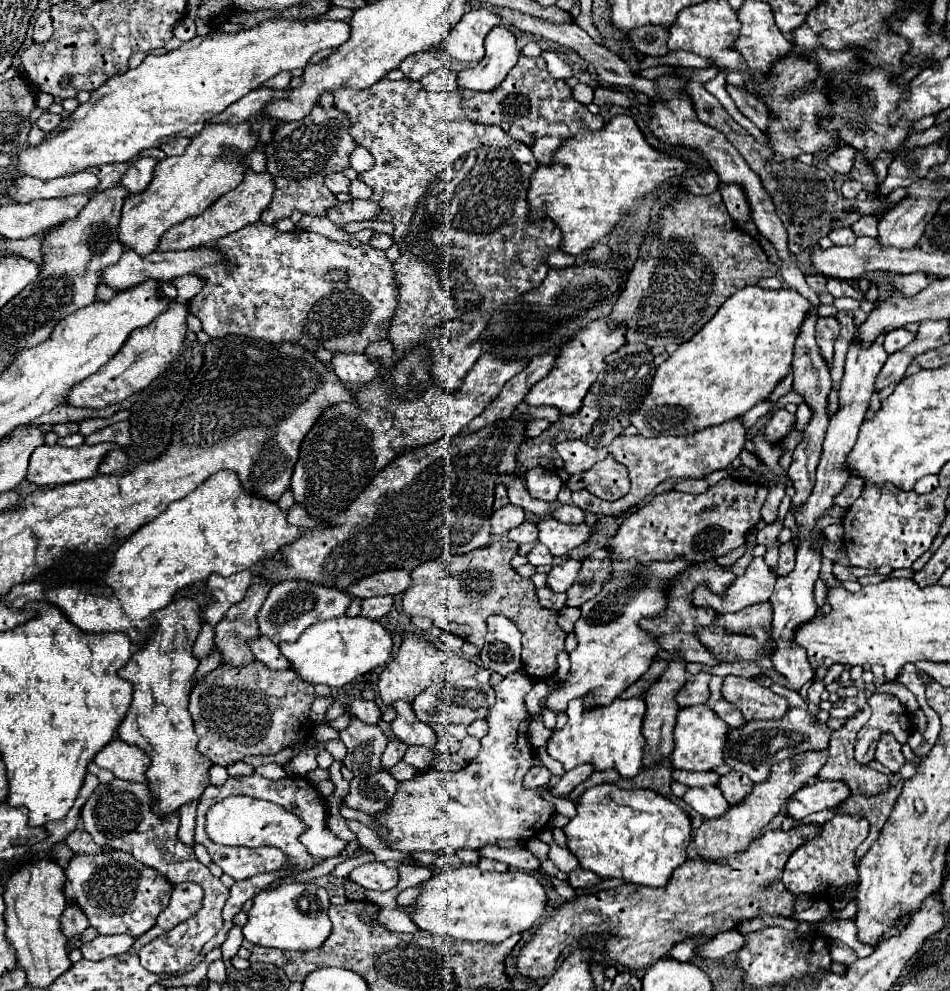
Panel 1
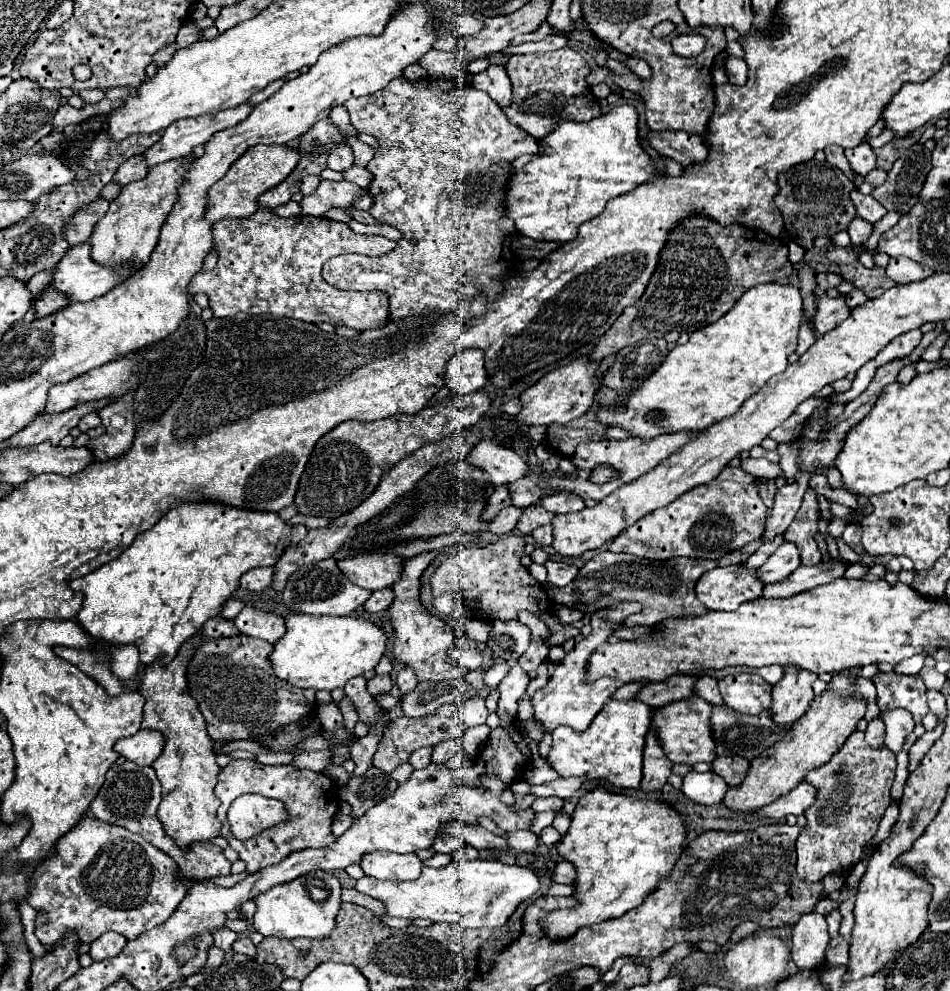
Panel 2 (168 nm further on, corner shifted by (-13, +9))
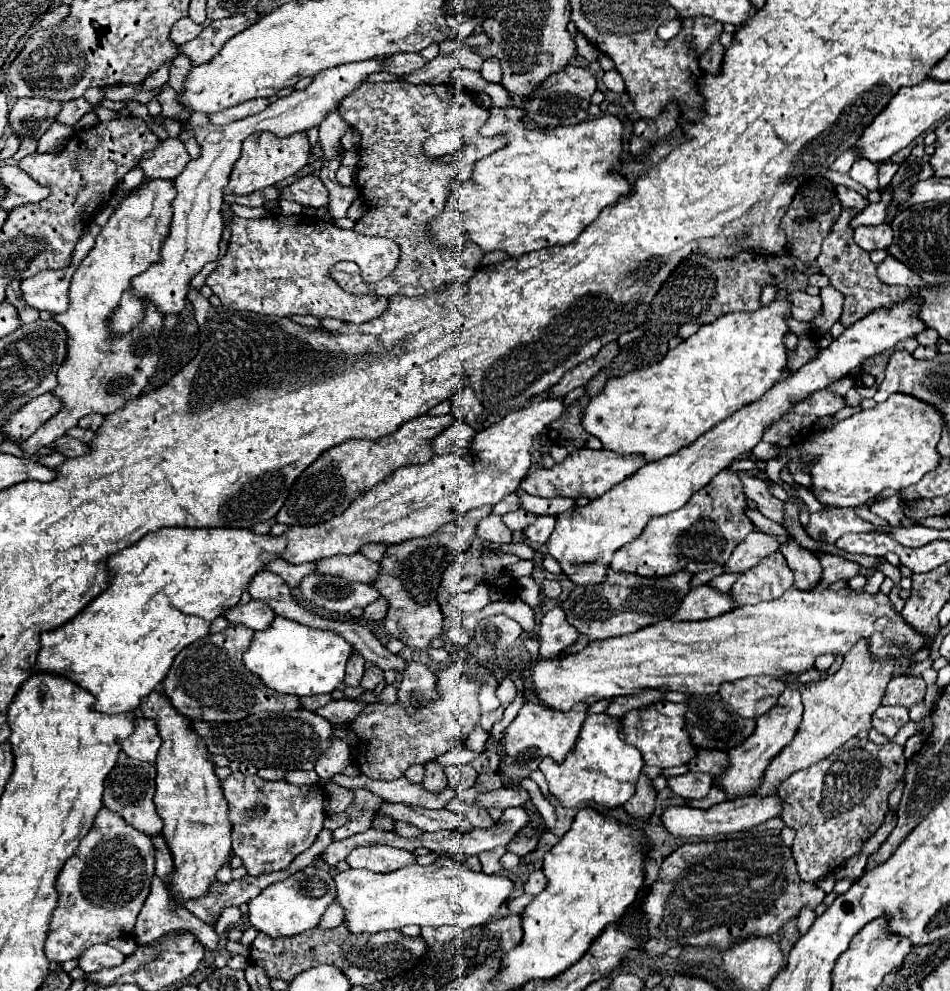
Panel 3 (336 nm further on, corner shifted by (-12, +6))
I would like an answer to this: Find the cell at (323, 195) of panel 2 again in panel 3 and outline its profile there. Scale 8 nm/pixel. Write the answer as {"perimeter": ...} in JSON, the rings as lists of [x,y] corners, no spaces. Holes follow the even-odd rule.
{"perimeter":[[[300,176],[290,186],[284,186],[280,190],[280,198],[312,208],[322,208],[328,204],[326,188],[318,176]]]}

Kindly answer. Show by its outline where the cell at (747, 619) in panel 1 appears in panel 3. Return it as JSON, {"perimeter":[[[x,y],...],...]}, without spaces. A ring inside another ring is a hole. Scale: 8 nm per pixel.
{"perimeter":[[[822,554],[822,568],[824,568],[822,582],[816,590],[824,590],[836,580],[850,580],[860,570],[860,566],[856,562],[850,562],[850,560],[844,560],[840,556],[832,556],[832,554]]]}

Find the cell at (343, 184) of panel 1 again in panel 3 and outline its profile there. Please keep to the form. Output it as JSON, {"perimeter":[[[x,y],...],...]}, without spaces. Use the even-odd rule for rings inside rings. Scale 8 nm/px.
{"perimeter":[[[332,110],[326,114],[326,118],[320,124],[320,144],[324,150],[324,158],[332,158],[334,154],[338,154],[336,148],[340,148],[340,138],[344,136],[344,132],[348,130],[348,124],[340,118],[338,110]]]}

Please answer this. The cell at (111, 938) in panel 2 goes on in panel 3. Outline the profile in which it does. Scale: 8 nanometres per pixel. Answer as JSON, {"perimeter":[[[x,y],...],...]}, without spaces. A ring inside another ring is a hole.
{"perimeter":[[[96,944],[78,958],[78,968],[84,974],[90,974],[90,972],[98,972],[102,968],[120,966],[122,962],[124,962],[124,954],[120,954],[116,948],[112,948],[108,944]]]}

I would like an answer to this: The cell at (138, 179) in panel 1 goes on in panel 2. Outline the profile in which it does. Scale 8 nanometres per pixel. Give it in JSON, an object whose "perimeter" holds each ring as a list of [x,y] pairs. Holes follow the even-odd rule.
{"perimeter":[[[241,103],[241,105],[233,107],[233,109],[225,109],[225,111],[219,111],[215,115],[191,117],[191,119],[181,119],[179,123],[171,123],[171,127],[167,127],[167,131],[161,135],[161,139],[143,153],[143,161],[145,161],[147,167],[153,167],[153,165],[159,165],[159,163],[177,159],[177,157],[185,157],[185,155],[189,155],[193,151],[195,145],[205,145],[211,139],[211,135],[215,135],[217,131],[235,127],[237,123],[241,123],[243,119],[247,119],[251,111],[253,111],[253,105]]]}

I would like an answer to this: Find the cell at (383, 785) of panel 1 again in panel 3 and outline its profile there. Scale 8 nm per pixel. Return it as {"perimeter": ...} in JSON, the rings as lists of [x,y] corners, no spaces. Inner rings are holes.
{"perimeter":[[[358,788],[358,790],[352,790],[352,792],[354,792],[354,804],[346,810],[352,816],[352,820],[332,832],[334,840],[344,840],[344,838],[350,838],[358,832],[366,832],[372,826],[374,806],[378,806],[378,802],[382,802],[380,796],[376,796],[368,790]]]}

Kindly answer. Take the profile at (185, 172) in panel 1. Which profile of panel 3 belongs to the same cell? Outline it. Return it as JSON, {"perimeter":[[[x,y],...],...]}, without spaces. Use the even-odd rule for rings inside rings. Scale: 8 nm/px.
{"perimeter":[[[152,180],[150,184],[144,184],[138,192],[134,192],[130,198],[122,200],[120,208],[114,210],[110,220],[104,224],[102,232],[96,238],[96,246],[92,252],[80,262],[78,270],[72,276],[70,282],[70,308],[62,314],[52,316],[68,334],[68,352],[66,360],[58,368],[58,386],[52,390],[56,398],[62,400],[62,410],[54,414],[44,426],[40,426],[24,444],[20,444],[26,452],[34,454],[40,448],[49,446],[56,438],[64,436],[66,430],[74,428],[80,418],[86,414],[110,414],[120,408],[128,400],[138,398],[142,388],[148,384],[148,378],[156,372],[158,364],[158,336],[162,334],[164,328],[164,314],[158,312],[158,308],[152,302],[144,302],[144,318],[138,326],[134,326],[128,334],[118,336],[110,330],[110,316],[116,312],[120,306],[120,296],[132,288],[132,278],[148,270],[152,264],[160,262],[160,250],[164,244],[164,238],[170,232],[170,222],[172,222],[172,200],[174,200],[174,184],[170,180]]]}

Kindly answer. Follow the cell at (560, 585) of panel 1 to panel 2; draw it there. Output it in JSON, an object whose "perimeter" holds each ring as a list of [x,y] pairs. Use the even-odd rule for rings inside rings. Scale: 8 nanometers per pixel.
{"perimeter":[[[547,561],[545,563],[547,567],[547,581],[555,587],[563,587],[567,583],[571,583],[571,579],[575,579],[575,575],[579,573],[579,569],[575,565],[569,565],[569,563],[563,563],[563,561]]]}

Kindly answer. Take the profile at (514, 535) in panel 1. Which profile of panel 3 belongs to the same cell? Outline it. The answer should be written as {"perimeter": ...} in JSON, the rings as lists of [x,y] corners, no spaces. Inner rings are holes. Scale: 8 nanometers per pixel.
{"perimeter":[[[514,510],[514,512],[508,512],[508,514],[504,514],[502,516],[502,522],[510,528],[510,530],[524,530],[530,522],[534,522],[534,518],[538,518],[538,516],[534,516],[534,514],[530,514],[530,512],[526,512],[526,510]]]}

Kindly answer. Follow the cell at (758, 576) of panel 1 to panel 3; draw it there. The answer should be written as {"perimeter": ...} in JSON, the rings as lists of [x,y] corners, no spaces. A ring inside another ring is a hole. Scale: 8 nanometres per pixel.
{"perimeter":[[[702,584],[698,588],[692,588],[688,596],[684,596],[680,608],[674,612],[672,620],[678,622],[692,622],[692,620],[708,620],[726,614],[730,608],[734,608],[728,594],[718,594],[714,588]]]}

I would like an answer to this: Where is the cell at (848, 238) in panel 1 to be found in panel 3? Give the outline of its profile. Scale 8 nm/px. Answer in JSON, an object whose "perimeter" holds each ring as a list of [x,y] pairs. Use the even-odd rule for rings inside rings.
{"perimeter":[[[884,222],[878,226],[858,226],[854,230],[854,242],[866,250],[886,250],[892,244],[892,228]]]}

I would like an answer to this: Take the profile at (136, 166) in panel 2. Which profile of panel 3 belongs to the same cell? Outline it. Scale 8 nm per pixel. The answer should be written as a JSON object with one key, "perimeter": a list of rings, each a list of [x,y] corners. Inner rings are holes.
{"perimeter":[[[166,138],[158,144],[158,148],[144,152],[140,166],[148,178],[174,180],[184,166],[190,162],[190,156],[184,144],[178,138]]]}

